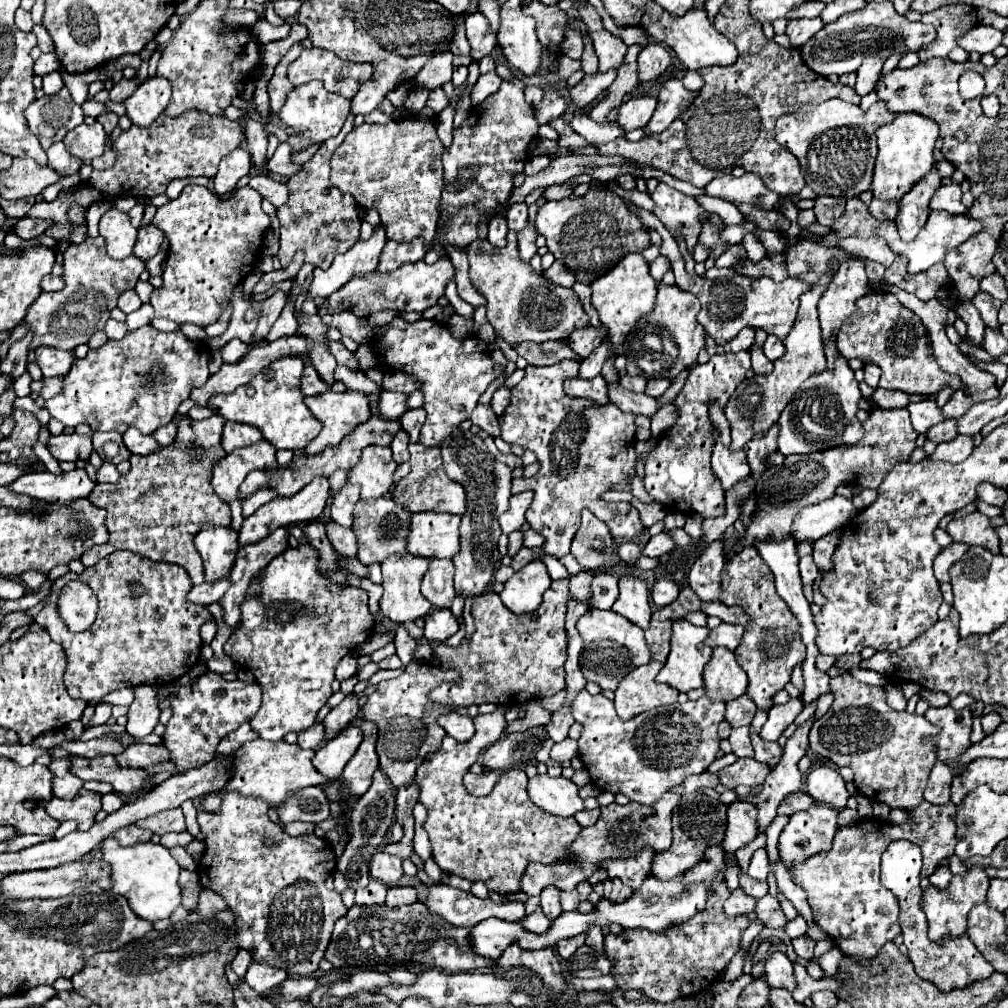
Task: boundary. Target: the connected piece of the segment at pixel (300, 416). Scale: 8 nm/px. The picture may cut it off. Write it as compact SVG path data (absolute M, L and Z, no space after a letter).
M284 357L272 361L264 367L252 381L240 385L232 393L218 393L210 397L208 405L218 411L226 421L248 423L262 431L264 439L276 449L304 449L322 429L322 423L304 405L304 395L300 393L300 377L304 371L304 361L300 357Z

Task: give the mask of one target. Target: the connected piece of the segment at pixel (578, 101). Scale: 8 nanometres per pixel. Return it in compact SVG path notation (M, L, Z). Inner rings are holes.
M610 69L608 73L586 73L580 83L576 83L570 89L570 99L576 107L588 107L592 105L616 79L616 69Z

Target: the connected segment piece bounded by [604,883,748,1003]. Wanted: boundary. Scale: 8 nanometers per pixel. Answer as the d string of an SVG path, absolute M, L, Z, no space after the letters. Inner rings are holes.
M716 883L708 895L704 911L664 933L650 933L646 929L624 929L618 935L608 933L604 947L608 957L616 963L612 973L616 975L618 987L640 989L660 1003L670 1003L676 997L708 991L738 951L740 935L748 927L746 917L724 917L722 905L728 895L730 891L726 885Z

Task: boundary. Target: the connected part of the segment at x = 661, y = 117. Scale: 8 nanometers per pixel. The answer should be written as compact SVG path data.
M668 77L658 93L658 107L646 127L646 135L664 131L692 101L696 99L696 91L688 91L678 77Z

